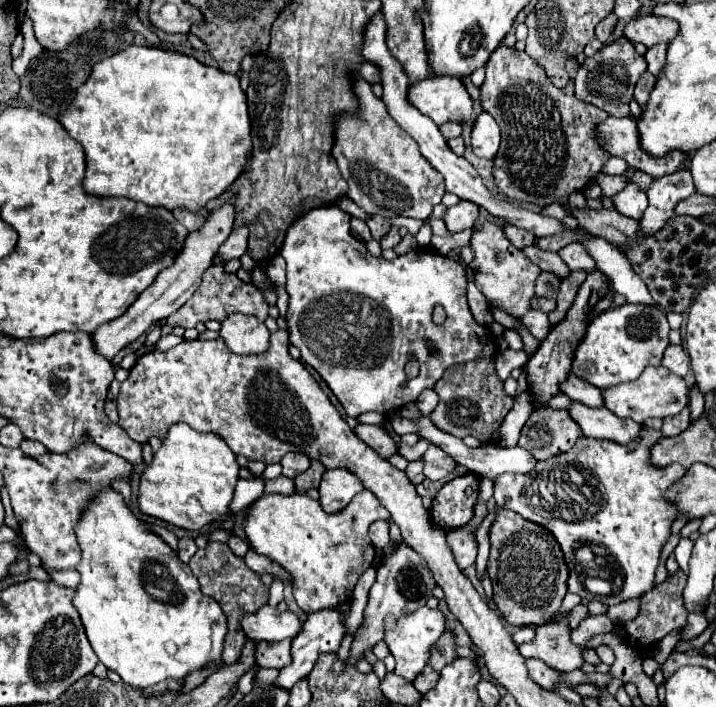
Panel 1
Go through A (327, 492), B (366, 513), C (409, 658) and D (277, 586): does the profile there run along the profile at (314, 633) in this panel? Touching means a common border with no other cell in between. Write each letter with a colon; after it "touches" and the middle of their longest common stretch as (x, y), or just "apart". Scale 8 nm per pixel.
A: apart
B: touches (321, 610)
C: apart
D: apart

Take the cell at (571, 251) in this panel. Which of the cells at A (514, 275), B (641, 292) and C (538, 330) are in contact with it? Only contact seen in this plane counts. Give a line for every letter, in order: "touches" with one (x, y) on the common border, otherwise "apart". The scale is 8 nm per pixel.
A: apart
B: touches (586, 249)
C: apart

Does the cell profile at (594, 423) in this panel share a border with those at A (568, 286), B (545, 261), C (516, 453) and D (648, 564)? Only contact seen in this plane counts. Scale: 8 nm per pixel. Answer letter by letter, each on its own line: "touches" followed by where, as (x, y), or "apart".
A: apart
B: apart
C: apart
D: touches (612, 440)

